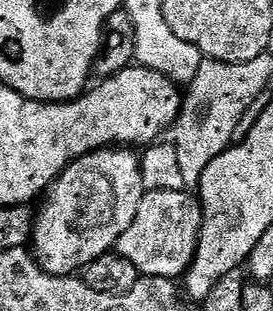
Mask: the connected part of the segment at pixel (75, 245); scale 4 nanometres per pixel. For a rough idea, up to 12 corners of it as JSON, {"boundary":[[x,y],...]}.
{"boundary":[[76,158],[36,211],[31,254],[73,276],[117,245],[139,158]]}

